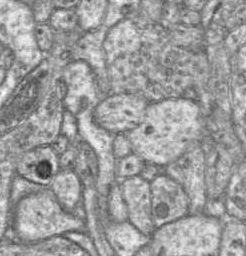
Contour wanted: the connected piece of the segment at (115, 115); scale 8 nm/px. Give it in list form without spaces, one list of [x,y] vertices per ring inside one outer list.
[[[140,94],[105,95],[94,110],[94,120],[117,135],[135,128],[143,119],[149,101]]]

